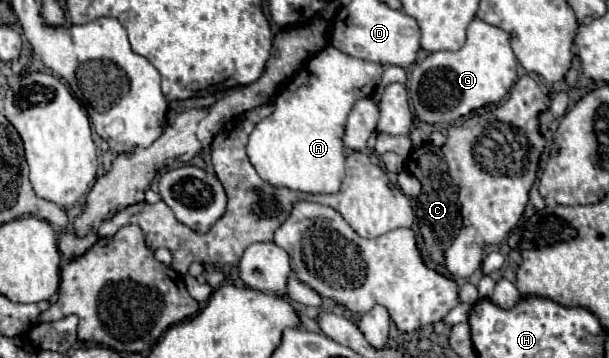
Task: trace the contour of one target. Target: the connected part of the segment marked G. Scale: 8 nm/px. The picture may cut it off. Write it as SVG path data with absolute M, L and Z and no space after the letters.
M475 18L467 28L465 46L457 52L433 52L415 62L409 78L409 98L421 122L455 122L473 110L501 102L517 80L517 58L509 46L509 36Z

